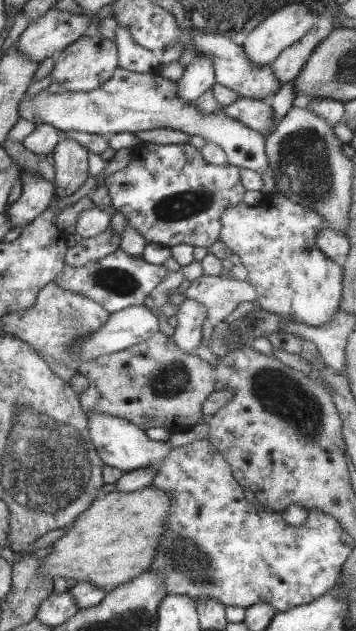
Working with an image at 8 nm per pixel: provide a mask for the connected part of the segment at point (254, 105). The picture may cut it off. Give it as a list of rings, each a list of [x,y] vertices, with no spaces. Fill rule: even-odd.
[[[237,97],[235,102],[227,106],[220,106],[217,112],[224,113],[227,117],[243,122],[243,125],[259,132],[272,127],[273,108],[263,100]]]

